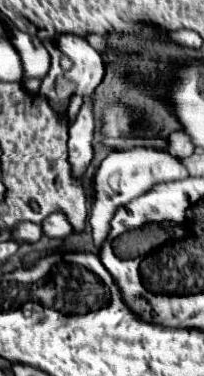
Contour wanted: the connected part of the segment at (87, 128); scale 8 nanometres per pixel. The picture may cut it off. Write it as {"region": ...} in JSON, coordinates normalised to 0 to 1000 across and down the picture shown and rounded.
{"region":[[[431,253],[412,258],[412,279],[392,285],[373,322],[343,332],[333,391],[343,391],[343,439],[363,449],[363,465],[402,465],[461,418],[451,370],[471,327],[451,290],[461,290],[461,258]]]}

